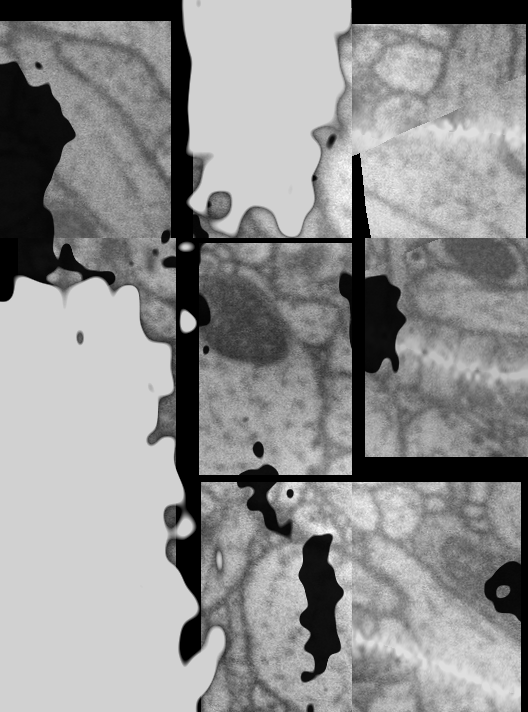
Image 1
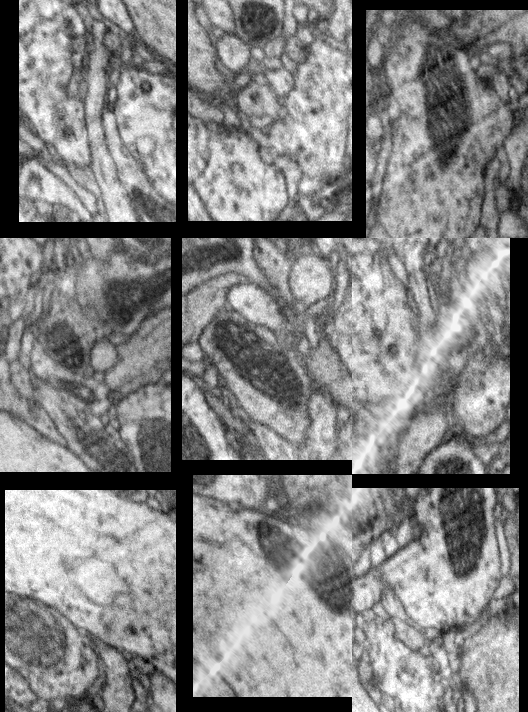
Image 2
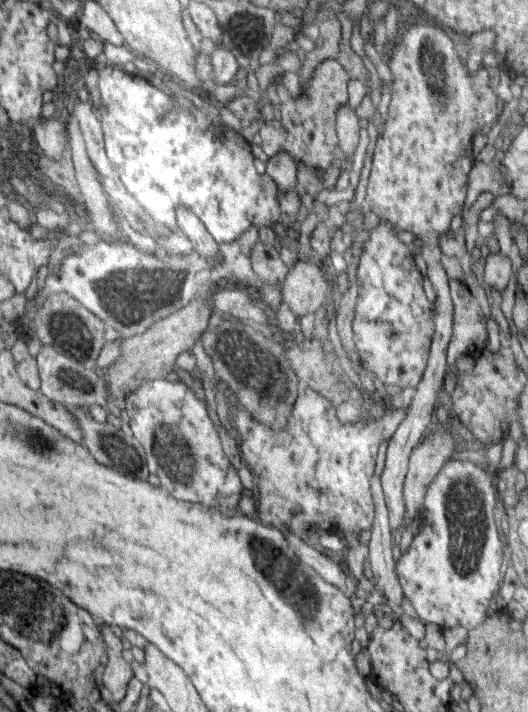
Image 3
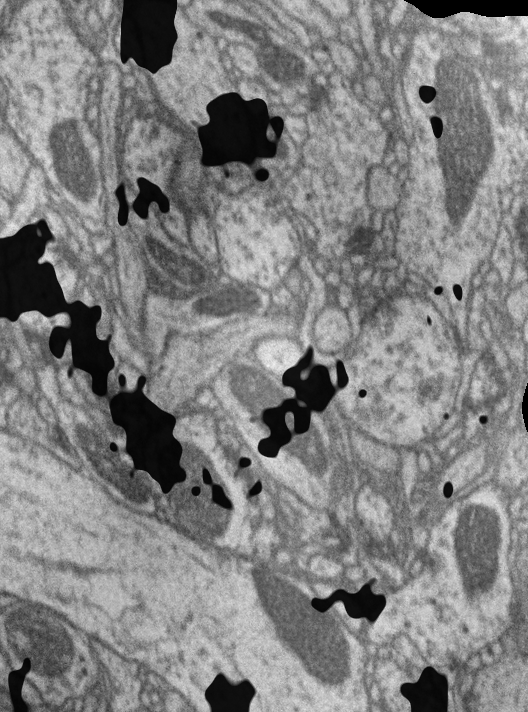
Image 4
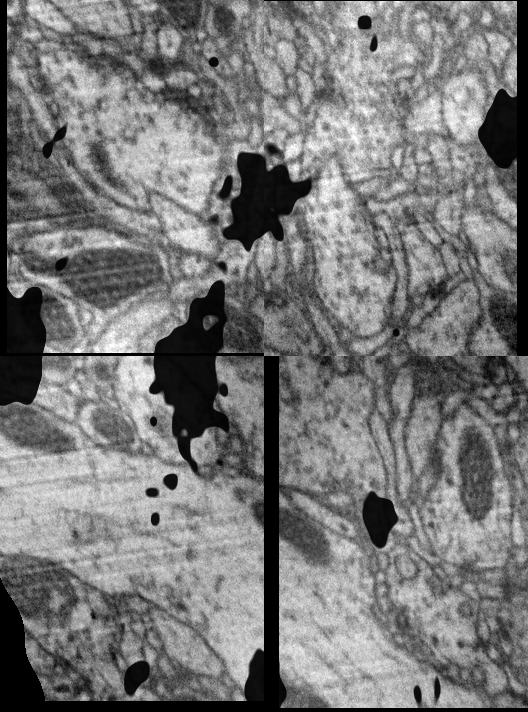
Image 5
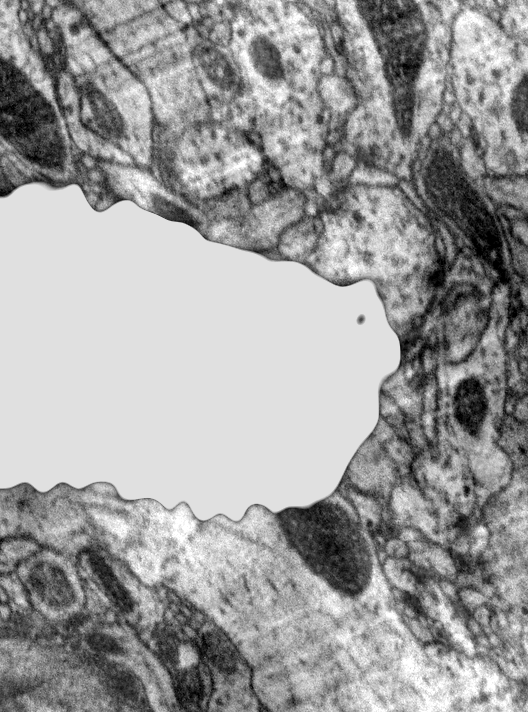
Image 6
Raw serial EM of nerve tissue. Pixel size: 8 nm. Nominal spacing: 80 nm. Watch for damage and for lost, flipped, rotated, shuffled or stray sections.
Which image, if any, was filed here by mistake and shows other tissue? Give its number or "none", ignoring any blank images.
1

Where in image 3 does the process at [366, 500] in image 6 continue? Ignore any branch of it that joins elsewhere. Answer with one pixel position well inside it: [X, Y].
[332, 572]

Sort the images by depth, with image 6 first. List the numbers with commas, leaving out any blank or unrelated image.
6, 4, 2, 3, 5

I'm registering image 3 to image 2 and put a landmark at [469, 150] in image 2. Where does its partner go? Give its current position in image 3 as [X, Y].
[461, 133]

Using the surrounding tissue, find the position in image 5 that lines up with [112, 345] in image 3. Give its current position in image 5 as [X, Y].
[96, 329]

